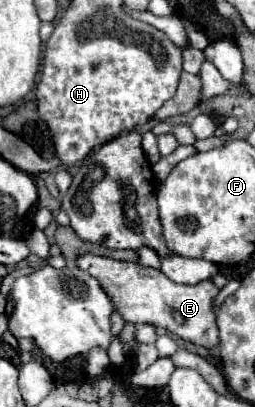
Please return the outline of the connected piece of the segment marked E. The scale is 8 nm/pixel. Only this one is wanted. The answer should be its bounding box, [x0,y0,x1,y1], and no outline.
[77,255,219,349]

